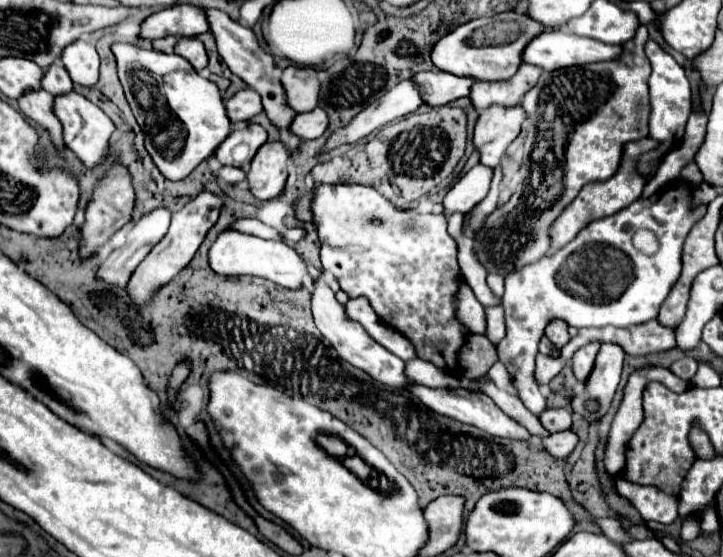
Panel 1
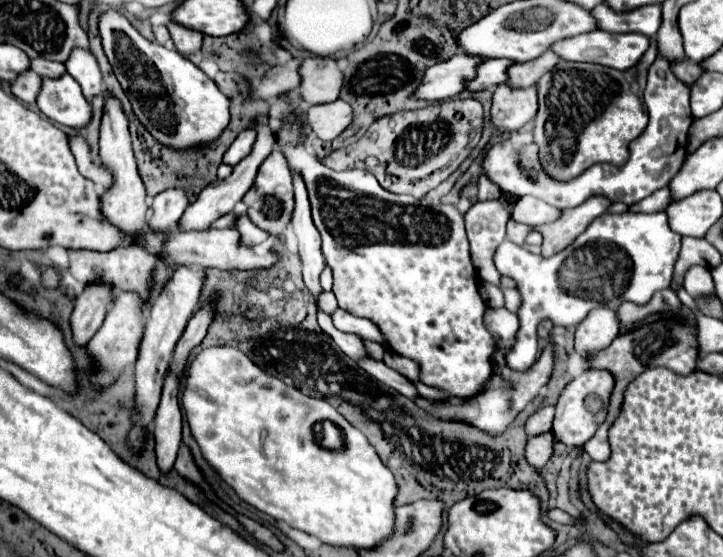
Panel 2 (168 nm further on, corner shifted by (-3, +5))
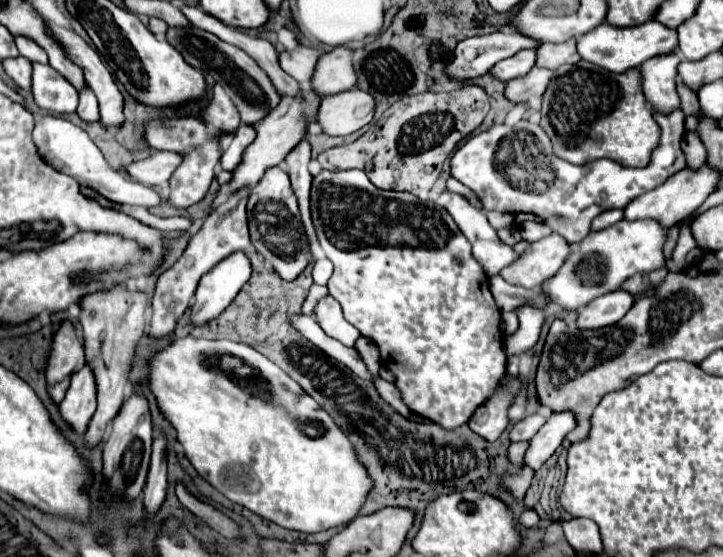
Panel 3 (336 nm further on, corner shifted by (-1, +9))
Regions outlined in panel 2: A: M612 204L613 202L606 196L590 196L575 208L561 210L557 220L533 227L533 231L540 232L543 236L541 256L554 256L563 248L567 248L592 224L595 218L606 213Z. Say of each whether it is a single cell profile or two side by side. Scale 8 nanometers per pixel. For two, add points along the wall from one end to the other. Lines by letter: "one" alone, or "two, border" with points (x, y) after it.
A: one

